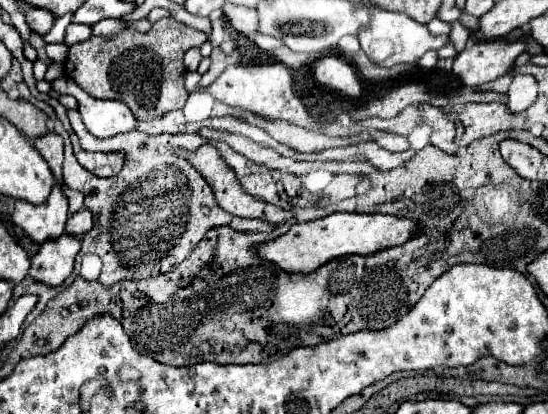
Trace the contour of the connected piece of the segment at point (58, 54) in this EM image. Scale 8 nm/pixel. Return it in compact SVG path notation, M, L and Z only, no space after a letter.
M58 43L58 45L46 45L46 53L48 53L48 57L50 57L52 61L62 63L62 61L66 59L66 55L68 55L68 47L66 47L64 43Z

